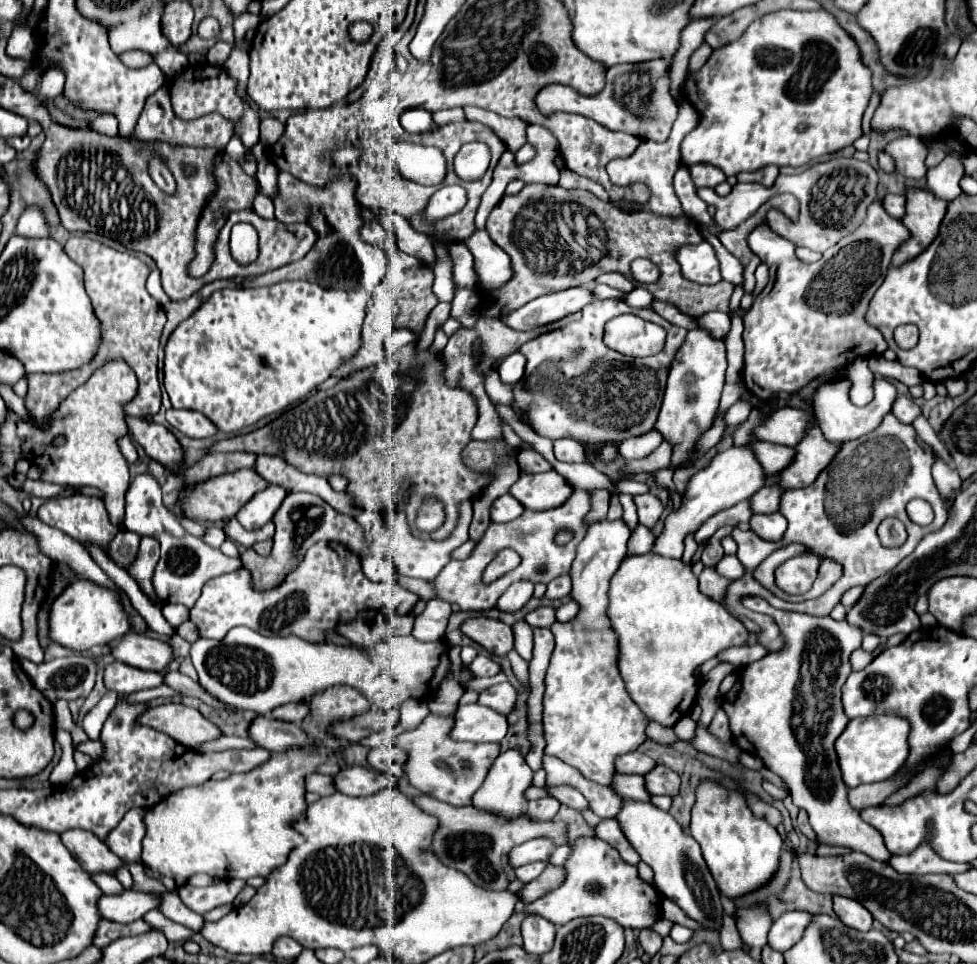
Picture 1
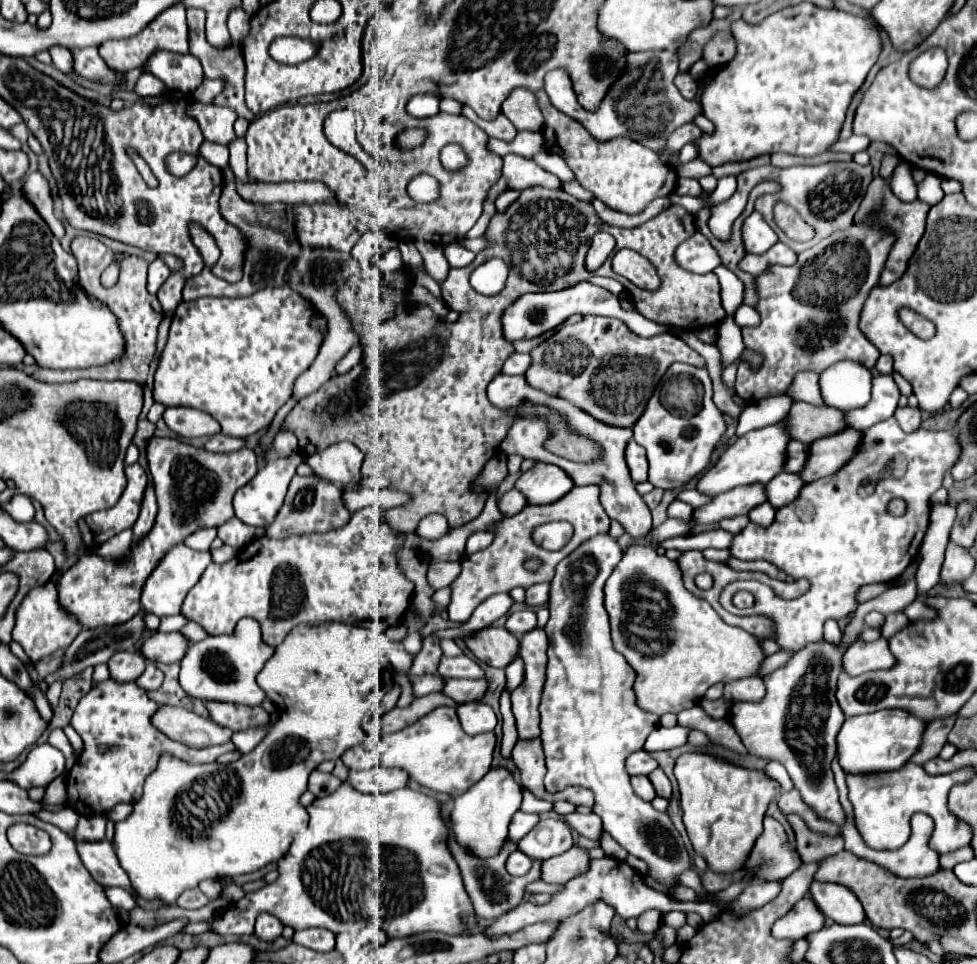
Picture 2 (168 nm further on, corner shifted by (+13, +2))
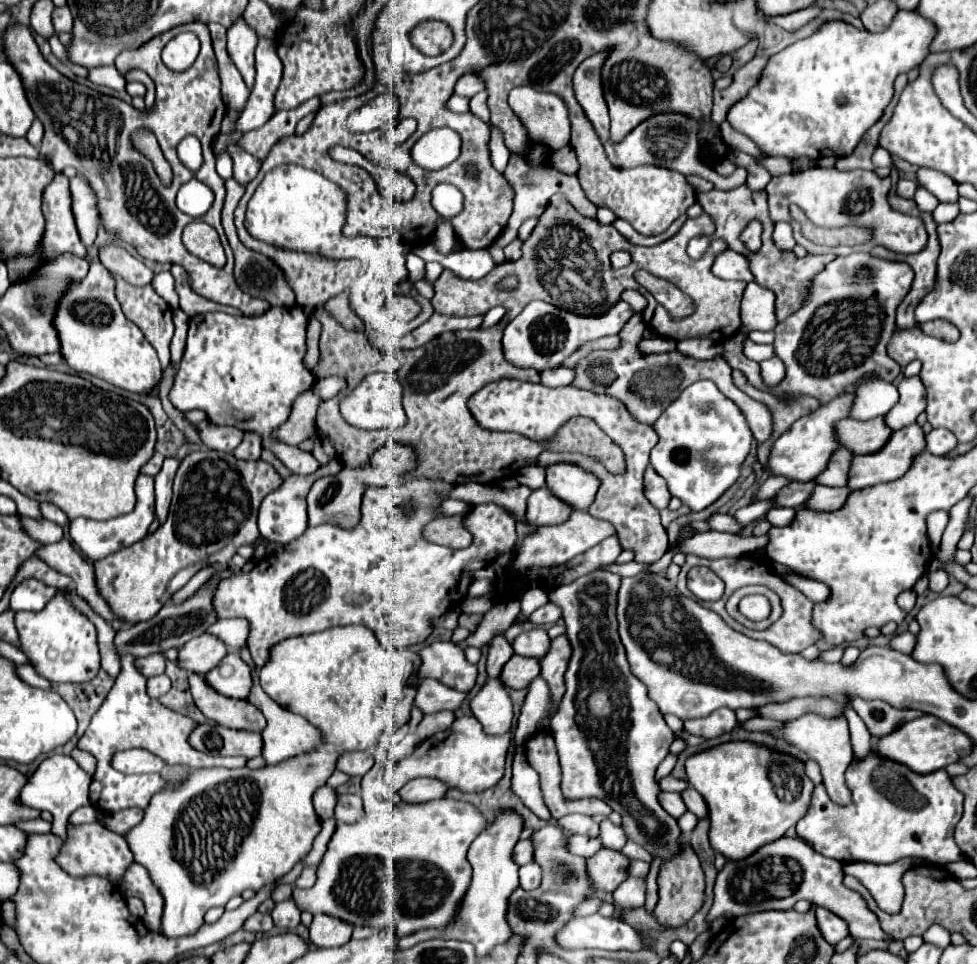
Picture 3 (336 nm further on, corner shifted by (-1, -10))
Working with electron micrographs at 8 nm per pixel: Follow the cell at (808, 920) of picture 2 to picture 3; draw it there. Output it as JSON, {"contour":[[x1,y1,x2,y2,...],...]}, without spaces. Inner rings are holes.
{"contour":[[816,907,816,919,818,919,818,927,820,927,824,939,832,945,836,945,838,941,842,941,844,937,850,935,848,923,824,907]]}

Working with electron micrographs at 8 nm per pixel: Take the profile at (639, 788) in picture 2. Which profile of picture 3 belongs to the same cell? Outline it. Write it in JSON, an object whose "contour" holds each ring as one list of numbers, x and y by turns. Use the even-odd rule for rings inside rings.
{"contour":[[660,793,660,805,672,815,672,817,680,817,680,815,684,815,686,811,688,811,688,807,686,807,686,803,682,801,682,795,680,793]]}

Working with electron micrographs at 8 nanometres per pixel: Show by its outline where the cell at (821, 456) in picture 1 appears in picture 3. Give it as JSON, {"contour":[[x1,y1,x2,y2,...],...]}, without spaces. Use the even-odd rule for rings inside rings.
{"contour":[[918,423,904,427,900,431,896,431,890,441,872,455,856,455,852,461,852,469,850,469,850,479,848,479,848,487,850,489,864,489,864,487,872,487,878,483,886,483,886,481,894,481,896,477,902,477,910,467,912,467,912,457,916,453,922,453,926,449,926,441,924,441,924,431]]}

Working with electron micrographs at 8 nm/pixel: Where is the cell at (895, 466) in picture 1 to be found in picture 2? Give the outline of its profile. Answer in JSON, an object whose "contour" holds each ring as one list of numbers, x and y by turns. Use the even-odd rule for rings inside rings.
{"contour":[[894,417,876,423,868,431,862,433,860,445,854,451,854,457,838,469,830,477,822,477,814,483,806,483,798,501,784,505,776,511,776,521,770,527,758,527,748,523,738,535,734,535,730,545,730,555,736,559,752,561,752,559,766,559,776,565,780,571,790,575,792,579,806,577,810,579,810,589,792,601,784,601,772,593,770,587,758,581,736,581,724,587,720,595,720,603,726,611,734,615,764,615,774,621,774,639,782,651,798,651,802,645,810,641,822,639,822,627,826,619,842,619,848,617,856,609,854,593,864,583,886,583,896,577,908,567,908,563,918,555,920,543,924,533,930,525,930,495,940,489,944,471,948,471,960,455,956,431,926,431,918,429,914,433,904,433],[902,497,908,503,908,513,902,517,892,517,886,511,890,499],[738,591,750,591,756,597,754,607,750,609,736,609,732,605,732,597]]}

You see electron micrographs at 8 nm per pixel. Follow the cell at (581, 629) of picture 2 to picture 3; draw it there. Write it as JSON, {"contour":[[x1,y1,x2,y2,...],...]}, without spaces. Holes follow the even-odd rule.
{"contour":[[592,571,568,585,550,589,550,601,562,609,566,623,566,635,572,643,572,659,566,671,566,693,562,697,558,713,552,717,552,735,556,739,560,765,562,765,562,791,568,799,598,797,606,801,614,811,622,815,622,827,630,839,646,847,652,855,660,855,662,861,672,859,678,853,678,839,682,831,676,819,668,815,658,803,660,787,654,781,656,767,668,755,668,747,674,741,674,733,666,725,658,705,648,697,646,685,632,675,626,661,624,645,618,637,616,623,616,593,620,577,606,571]]}

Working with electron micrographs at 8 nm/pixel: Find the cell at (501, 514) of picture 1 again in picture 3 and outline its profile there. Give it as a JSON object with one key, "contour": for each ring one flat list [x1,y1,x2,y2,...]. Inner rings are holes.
{"contour":[[540,487,528,497,526,517,532,525,538,525,538,527,540,525,560,525,568,521,572,511,574,509,562,499,556,499,556,495,548,487]]}

